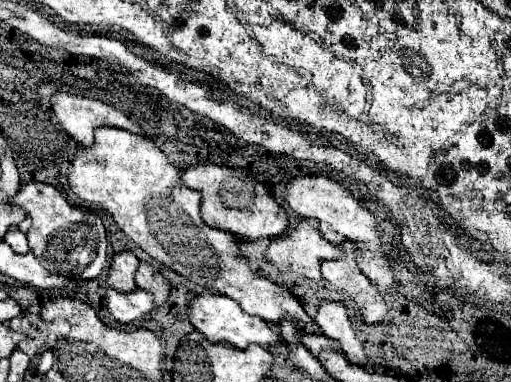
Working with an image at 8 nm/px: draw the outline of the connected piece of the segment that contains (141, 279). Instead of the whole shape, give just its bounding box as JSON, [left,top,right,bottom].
[135,263,169,305]

